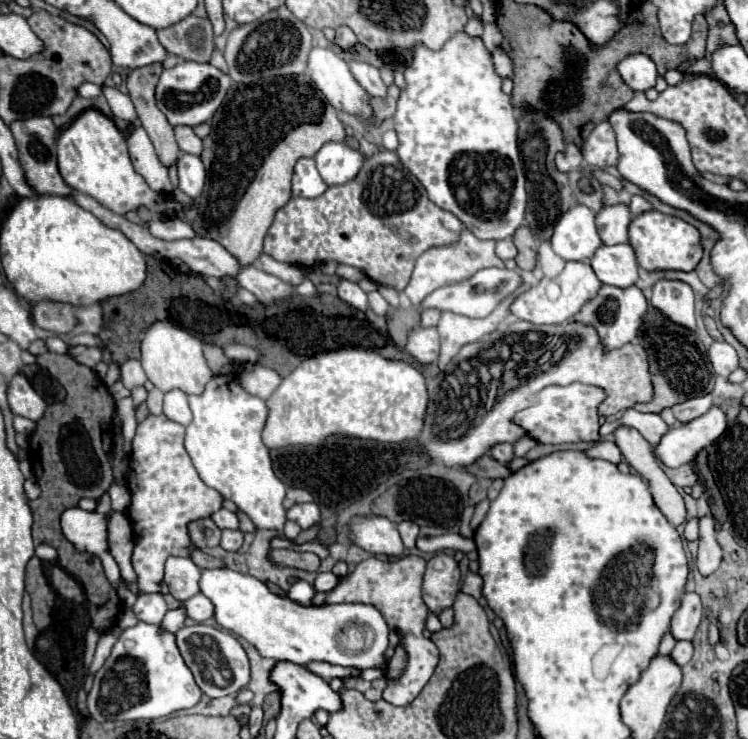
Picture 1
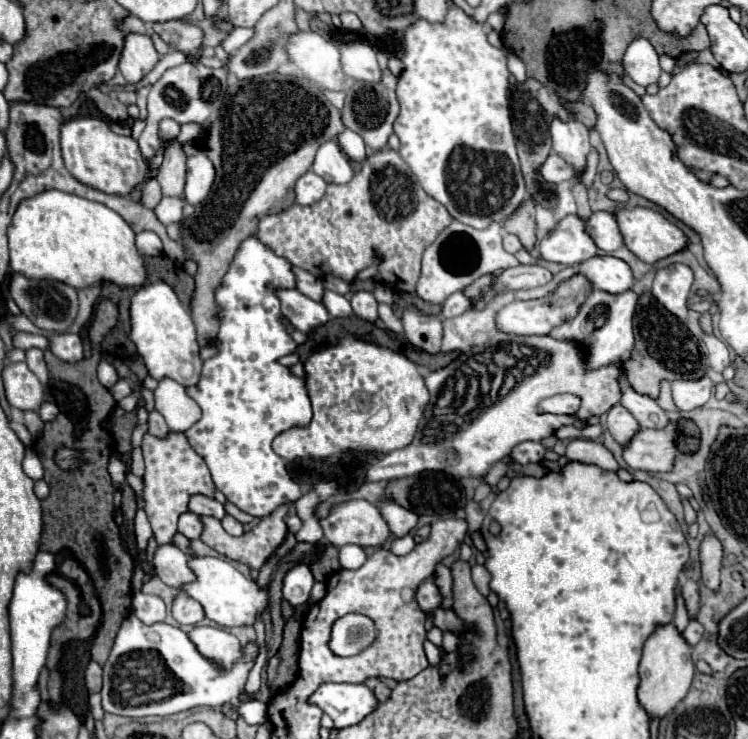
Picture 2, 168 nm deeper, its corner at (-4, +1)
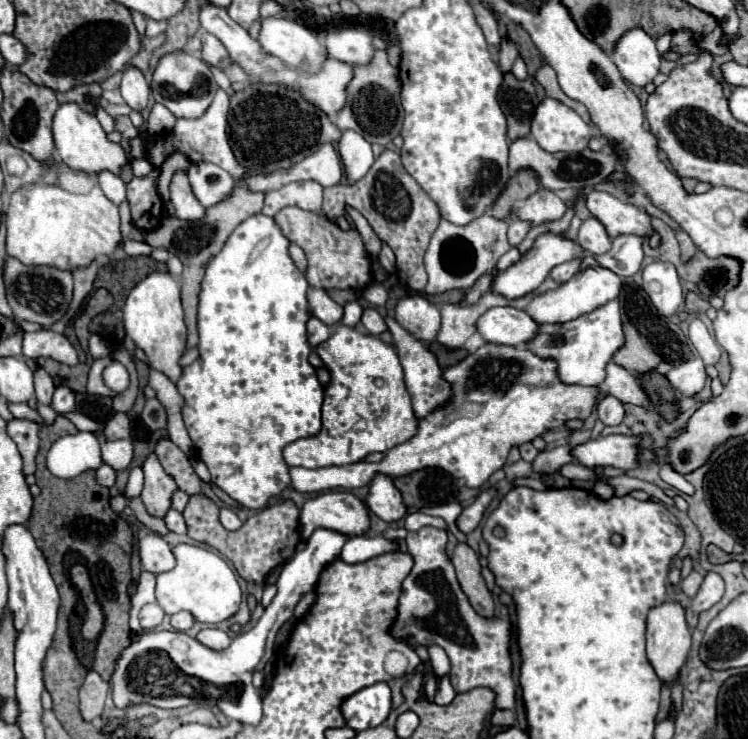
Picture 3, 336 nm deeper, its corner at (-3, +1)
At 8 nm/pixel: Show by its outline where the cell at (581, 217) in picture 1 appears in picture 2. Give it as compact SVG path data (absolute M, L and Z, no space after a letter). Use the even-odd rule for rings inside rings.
M572 214L558 222L558 226L540 242L542 260L560 262L566 266L586 262L598 254L598 246L586 234L586 222Z

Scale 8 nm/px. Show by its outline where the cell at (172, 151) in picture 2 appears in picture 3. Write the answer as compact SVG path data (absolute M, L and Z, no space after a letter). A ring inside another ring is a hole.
M177 172L171 182L171 204L175 208L175 216L181 220L201 220L205 216L205 208L197 202L191 184L185 172Z

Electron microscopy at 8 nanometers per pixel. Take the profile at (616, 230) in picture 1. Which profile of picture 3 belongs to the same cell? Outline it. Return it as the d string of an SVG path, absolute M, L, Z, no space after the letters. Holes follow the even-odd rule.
M587 218L579 228L577 244L591 254L605 254L611 246L611 238L607 236L605 226L597 218Z

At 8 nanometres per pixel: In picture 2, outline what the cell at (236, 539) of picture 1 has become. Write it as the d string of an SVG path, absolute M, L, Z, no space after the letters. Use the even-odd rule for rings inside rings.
M224 516L224 520L222 520L222 526L224 526L224 530L228 532L228 534L232 534L232 536L242 536L244 534L244 526L238 522L238 520L234 520L232 516Z

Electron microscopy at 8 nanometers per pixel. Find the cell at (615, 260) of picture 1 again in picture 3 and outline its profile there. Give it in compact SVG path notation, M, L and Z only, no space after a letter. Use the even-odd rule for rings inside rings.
M587 268L581 270L579 274L575 274L569 282L561 284L555 290L549 290L545 294L535 296L527 306L525 312L537 322L537 324L563 324L569 322L573 318L579 318L581 314L593 312L599 306L611 302L613 298L617 298L621 292L621 278L617 274L613 274L611 270L605 268Z

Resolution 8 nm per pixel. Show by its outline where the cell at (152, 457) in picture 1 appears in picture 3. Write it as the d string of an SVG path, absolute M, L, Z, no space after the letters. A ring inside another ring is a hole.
M149 454L149 458L143 464L143 472L145 472L145 486L141 492L141 500L151 516L163 518L171 508L171 496L177 490L177 484L163 472L155 454Z

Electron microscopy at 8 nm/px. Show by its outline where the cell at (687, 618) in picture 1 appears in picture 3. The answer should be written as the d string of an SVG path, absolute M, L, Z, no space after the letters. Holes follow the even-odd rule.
M693 570L687 578L681 580L681 590L683 590L689 598L693 598L693 594L697 594L701 582L703 582L703 574L699 574L697 570Z

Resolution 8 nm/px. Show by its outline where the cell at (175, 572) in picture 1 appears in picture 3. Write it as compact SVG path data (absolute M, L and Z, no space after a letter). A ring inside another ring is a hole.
M155 532L143 534L139 538L139 556L143 570L147 572L167 572L175 566L175 556L171 554L171 546Z

